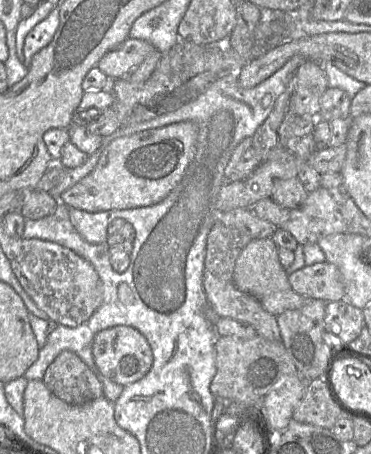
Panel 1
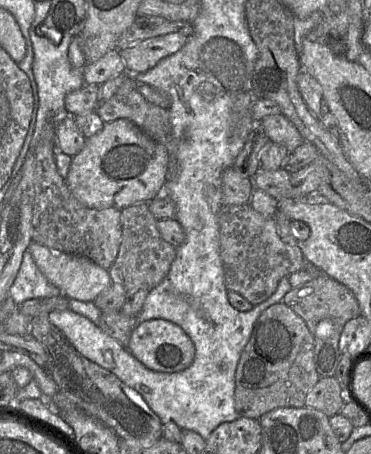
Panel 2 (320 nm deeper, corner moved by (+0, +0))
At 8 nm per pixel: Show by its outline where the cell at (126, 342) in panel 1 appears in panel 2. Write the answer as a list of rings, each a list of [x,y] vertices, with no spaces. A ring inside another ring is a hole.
[[[164,319],[140,322],[132,331],[128,351],[148,369],[174,373],[188,368],[195,357],[195,346],[191,338],[177,324]]]

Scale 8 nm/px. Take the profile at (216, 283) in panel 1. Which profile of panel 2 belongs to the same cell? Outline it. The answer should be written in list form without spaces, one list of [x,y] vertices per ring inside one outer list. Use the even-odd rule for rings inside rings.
[[[247,203],[222,205],[218,220],[225,286],[254,306],[267,300],[283,277],[304,269],[305,258],[300,245],[288,245],[281,240],[274,217],[263,216]]]

